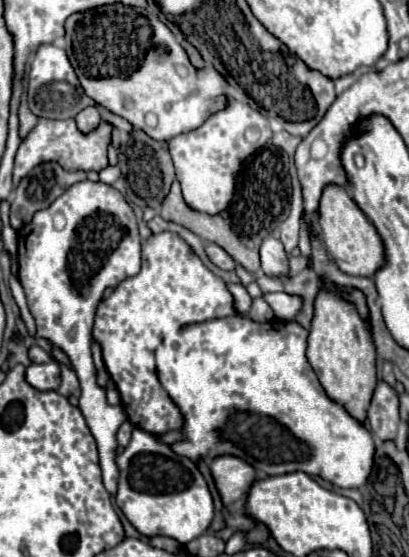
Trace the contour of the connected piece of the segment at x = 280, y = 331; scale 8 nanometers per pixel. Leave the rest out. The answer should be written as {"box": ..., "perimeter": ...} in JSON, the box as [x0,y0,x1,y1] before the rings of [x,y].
{"box":[157,316,373,488],"perimeter":[[[229,316],[185,326],[169,346],[159,350],[157,356],[159,380],[185,418],[185,440],[170,447],[191,460],[233,454],[257,466],[259,474],[275,476],[301,470],[309,476],[321,476],[341,488],[363,486],[373,468],[373,436],[365,424],[361,426],[357,418],[325,394],[305,358],[307,336],[309,332],[295,322],[271,320],[259,324],[247,316]]]}

